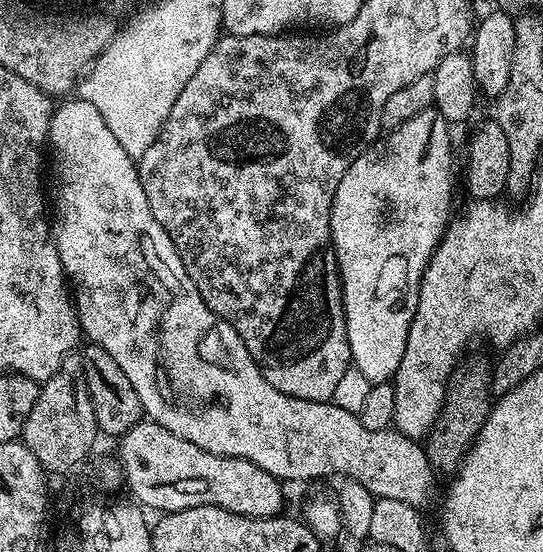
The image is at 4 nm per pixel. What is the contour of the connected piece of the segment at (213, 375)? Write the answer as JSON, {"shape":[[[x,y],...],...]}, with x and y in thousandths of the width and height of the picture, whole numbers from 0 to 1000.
{"shape":[[[136,181],[96,203],[87,239],[90,284],[101,290],[98,393],[109,399],[109,409],[99,409],[98,428],[105,462],[112,462],[112,484],[134,518],[151,609],[166,623],[193,629],[215,650],[223,672],[245,694],[252,723],[260,723],[265,750],[319,781],[319,788],[333,788],[333,795],[348,795],[348,803],[363,803],[363,810],[392,824],[464,835],[529,875],[611,861],[648,864],[694,904],[770,909],[772,864],[797,857],[781,808],[726,774],[680,781],[680,774],[665,774],[657,748],[635,745],[635,737],[621,737],[610,726],[564,726],[510,708],[481,679],[444,607],[370,542],[304,411],[274,382],[250,293],[215,259],[215,245],[186,216],[186,201],[171,187]]]}

